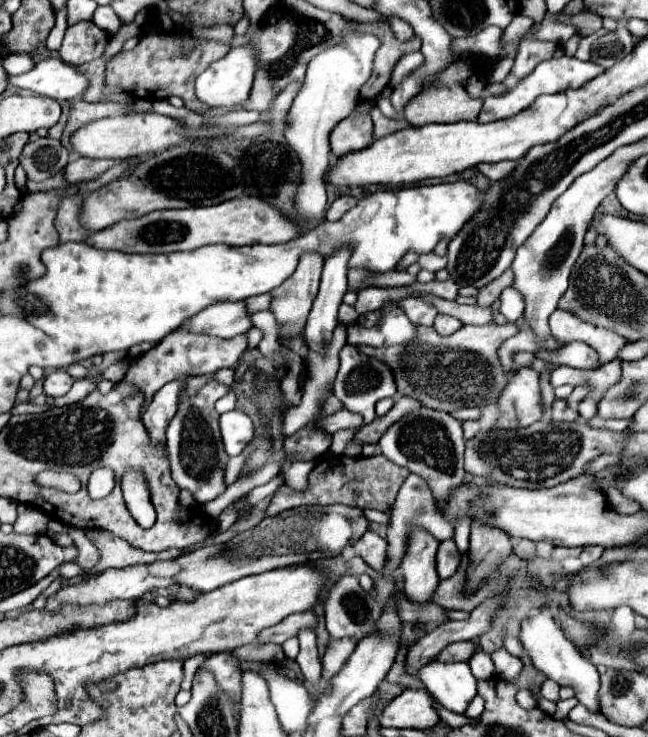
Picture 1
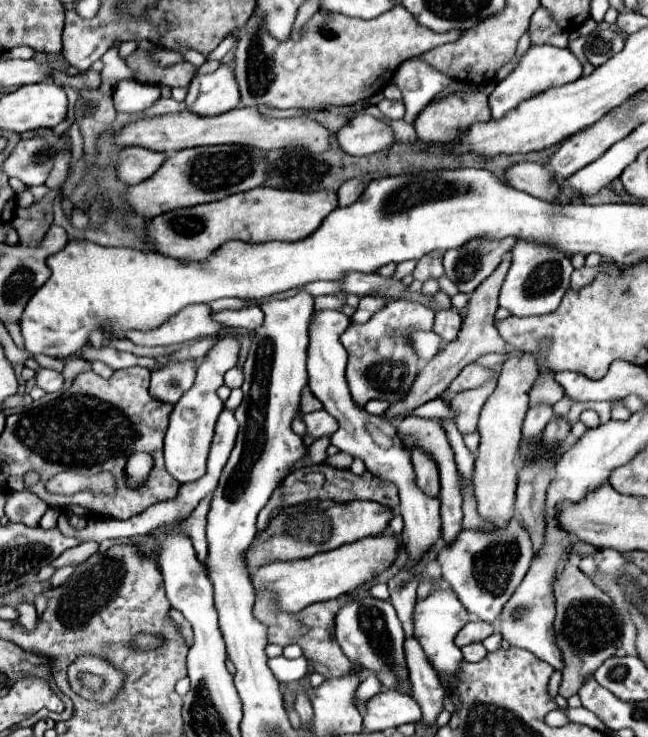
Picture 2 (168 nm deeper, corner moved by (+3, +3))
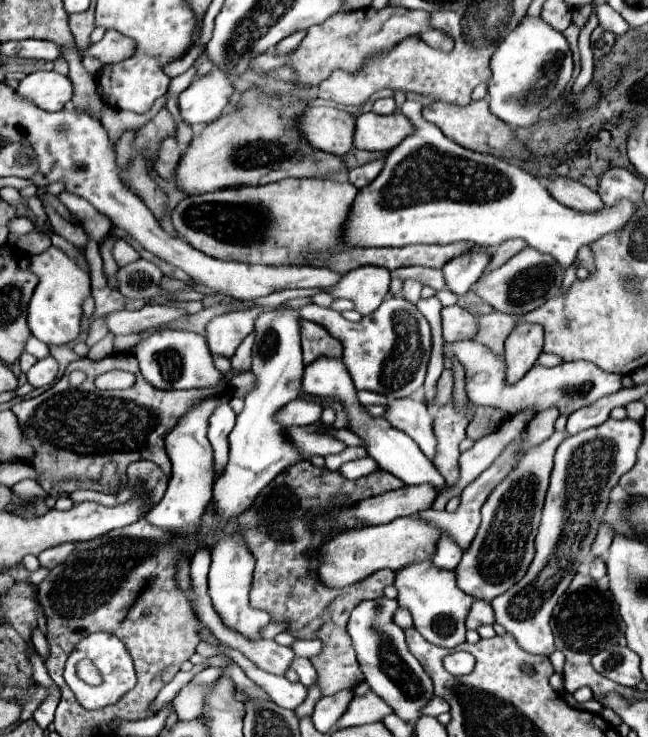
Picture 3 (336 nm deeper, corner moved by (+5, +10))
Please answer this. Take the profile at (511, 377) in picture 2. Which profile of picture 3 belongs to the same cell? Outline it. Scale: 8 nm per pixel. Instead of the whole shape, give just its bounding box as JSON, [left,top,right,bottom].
[505,322,543,382]

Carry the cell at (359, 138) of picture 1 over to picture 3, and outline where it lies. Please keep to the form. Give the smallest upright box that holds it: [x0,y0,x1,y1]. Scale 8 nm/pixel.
[355,112,413,152]

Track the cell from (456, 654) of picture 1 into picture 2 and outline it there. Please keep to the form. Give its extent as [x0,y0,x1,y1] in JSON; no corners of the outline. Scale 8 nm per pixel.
[455,621,495,647]

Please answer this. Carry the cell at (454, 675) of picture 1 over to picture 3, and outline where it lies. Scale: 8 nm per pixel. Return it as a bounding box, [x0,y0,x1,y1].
[395,562,473,648]

